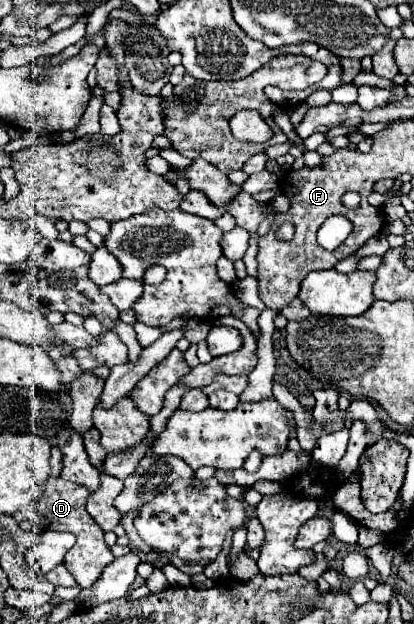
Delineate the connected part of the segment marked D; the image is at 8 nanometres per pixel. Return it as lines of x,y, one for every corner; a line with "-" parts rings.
50,477
44,481
44,495
20,509
22,517
32,521
34,525
38,525
40,529
50,529
50,531
64,529
64,531
70,531
76,535
76,545
70,549
70,553
66,553
64,565
72,573
72,577
76,579
76,583
80,587
92,587
96,583
96,579
102,575
104,567
114,561
112,551
104,543
104,531
86,513
88,497
90,497
90,491
86,487
72,483
72,481
66,481
62,477
58,477
58,479

